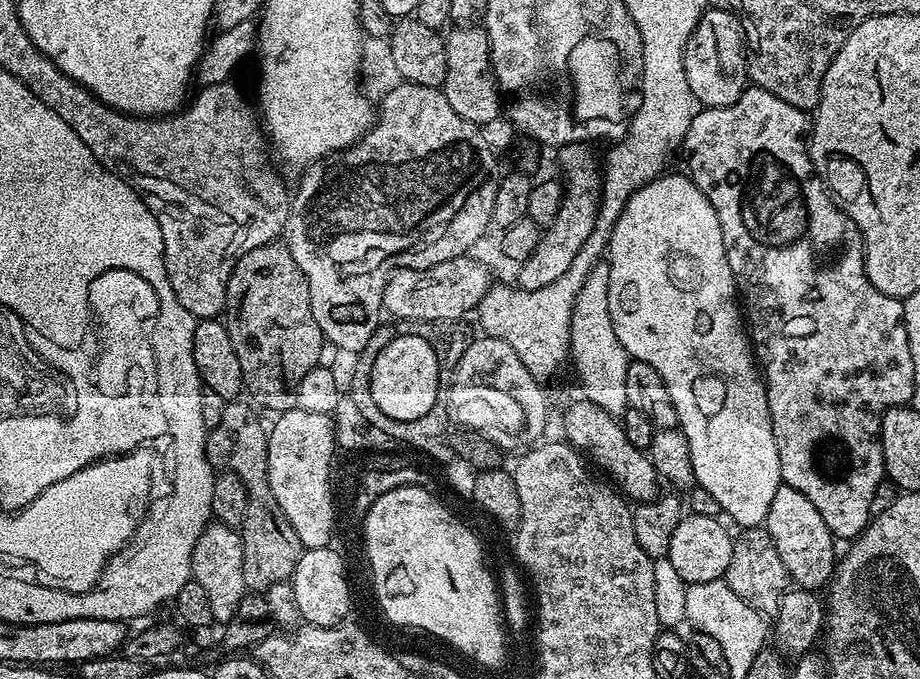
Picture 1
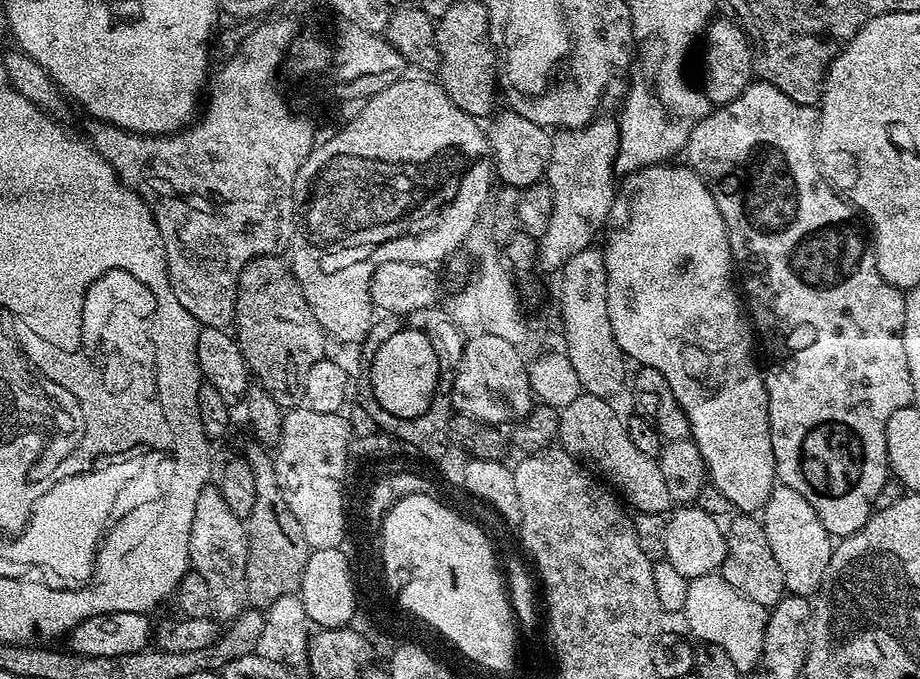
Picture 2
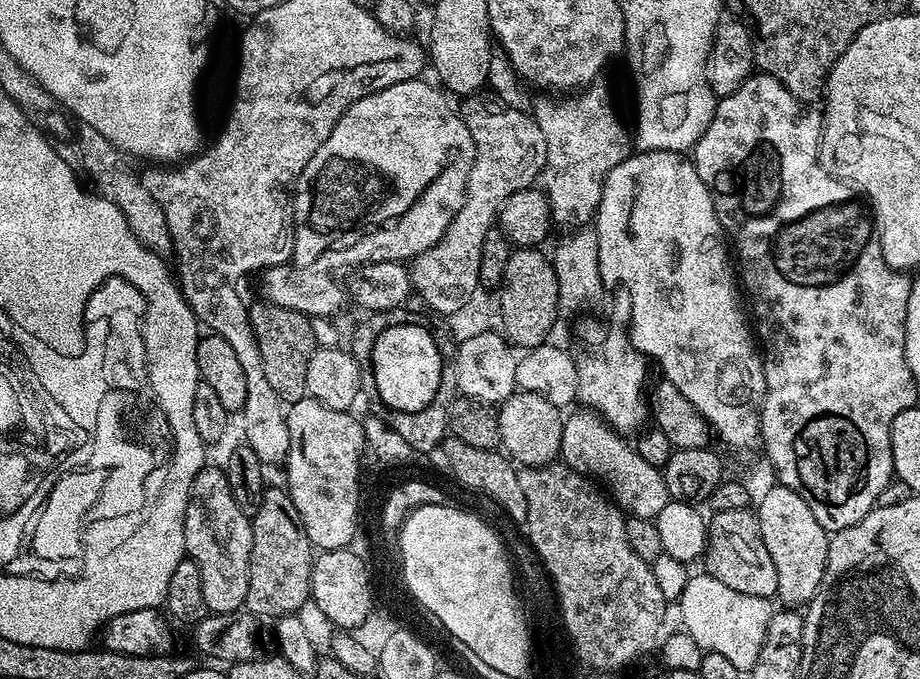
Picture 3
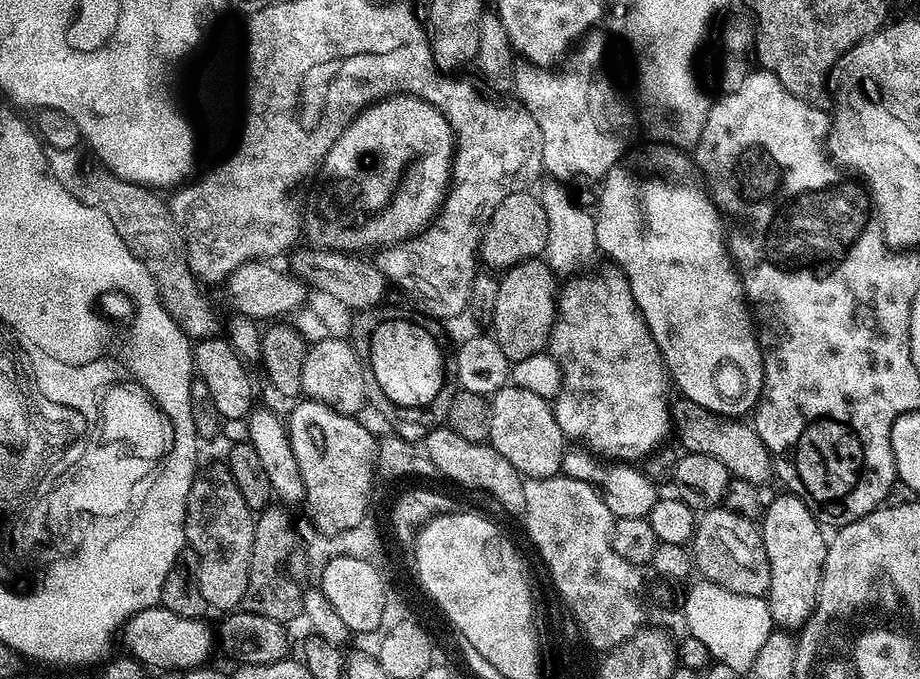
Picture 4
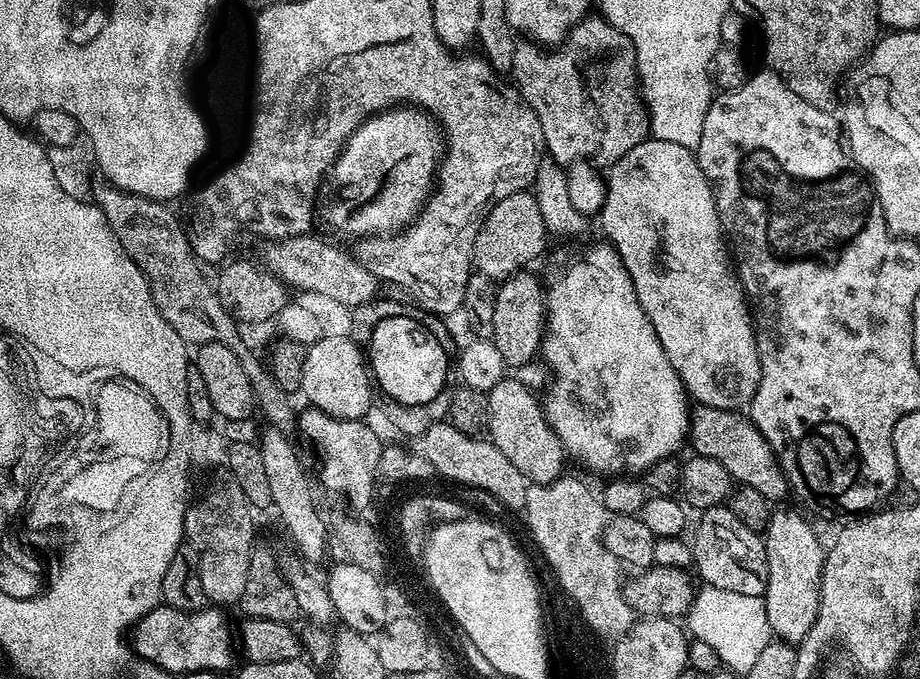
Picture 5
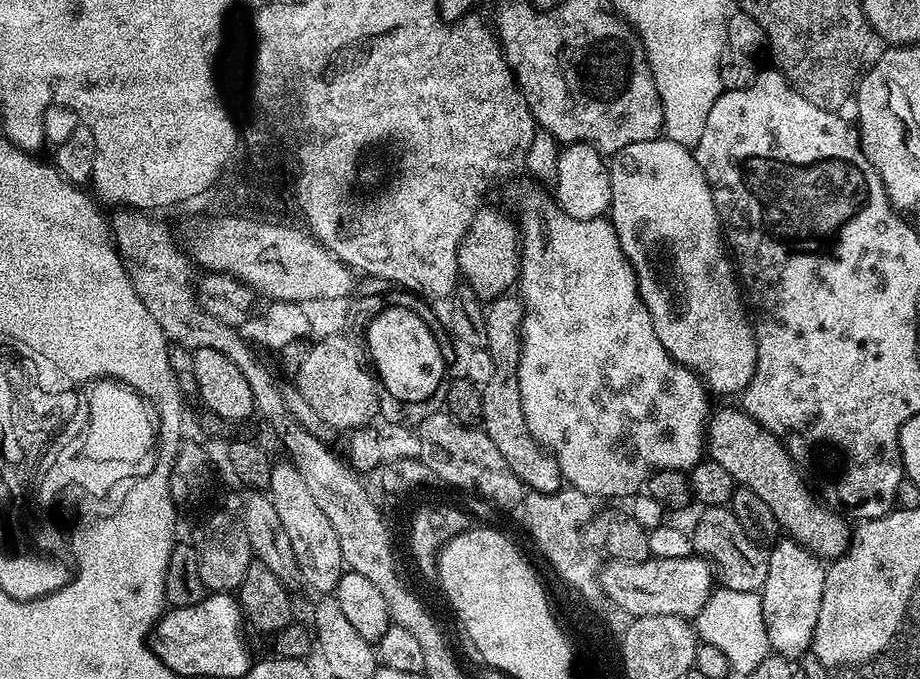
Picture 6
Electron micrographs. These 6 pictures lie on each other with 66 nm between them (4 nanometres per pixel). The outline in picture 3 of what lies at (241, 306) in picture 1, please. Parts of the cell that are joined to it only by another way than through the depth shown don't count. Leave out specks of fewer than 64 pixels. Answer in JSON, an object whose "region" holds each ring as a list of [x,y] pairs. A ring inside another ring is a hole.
{"region":[[[267,302],[252,304],[250,319],[258,342],[258,354],[262,354],[262,370],[266,370],[266,382],[274,386],[281,400],[289,405],[305,399],[306,366],[317,350],[318,334],[312,329],[312,321],[298,310],[274,306]]]}

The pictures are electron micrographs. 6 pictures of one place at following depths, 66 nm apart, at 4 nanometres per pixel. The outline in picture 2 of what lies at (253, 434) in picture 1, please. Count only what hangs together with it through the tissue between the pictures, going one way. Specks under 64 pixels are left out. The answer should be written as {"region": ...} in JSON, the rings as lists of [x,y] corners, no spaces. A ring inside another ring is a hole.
{"region":[[[255,442],[249,444],[248,449],[243,449],[242,455],[250,462],[250,470],[254,470],[256,494],[254,510],[250,510],[246,521],[248,530],[246,590],[248,604],[253,609],[267,610],[271,604],[278,602],[278,598],[291,592],[299,593],[310,549],[306,542],[306,534],[302,534],[298,518],[294,518],[290,506],[286,506],[286,498],[282,498],[282,490],[276,477],[276,465],[269,449]]]}

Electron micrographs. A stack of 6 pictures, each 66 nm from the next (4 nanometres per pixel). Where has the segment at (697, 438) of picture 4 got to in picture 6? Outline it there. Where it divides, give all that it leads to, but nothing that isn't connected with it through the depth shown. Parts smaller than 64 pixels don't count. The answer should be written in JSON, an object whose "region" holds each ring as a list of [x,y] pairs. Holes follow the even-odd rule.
{"region":[[[724,408],[711,417],[706,429],[707,455],[718,462],[718,466],[723,466],[737,485],[758,494],[791,539],[828,562],[843,556],[850,543],[850,524],[848,528],[847,522],[834,509],[816,500],[803,474],[796,469],[799,468],[797,461],[784,447],[784,441],[761,426],[753,416],[736,408]]]}

